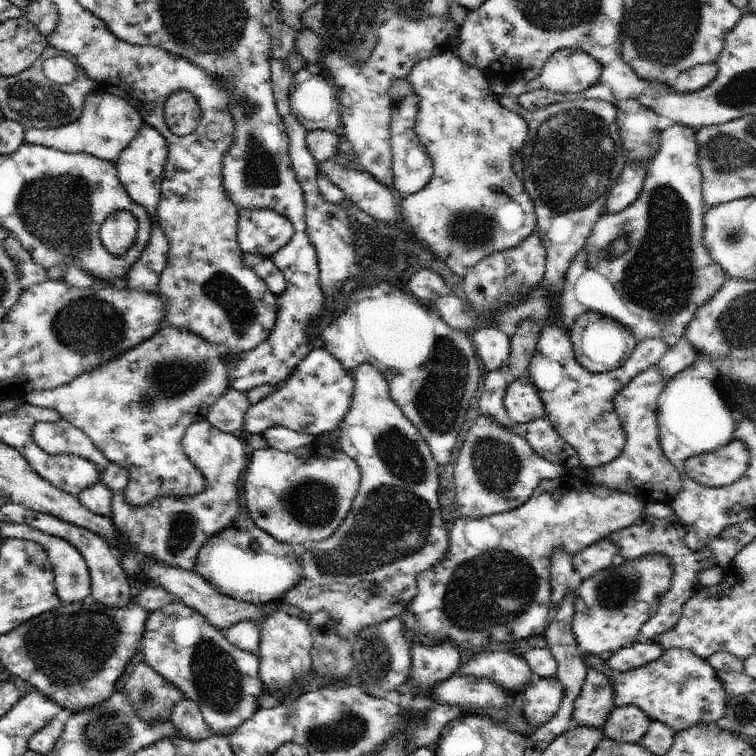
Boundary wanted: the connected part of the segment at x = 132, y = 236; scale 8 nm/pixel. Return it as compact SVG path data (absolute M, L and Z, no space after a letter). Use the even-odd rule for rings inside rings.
M118 211L106 218L99 235L106 250L122 258L128 254L130 247L136 246L136 232L139 229L139 222L130 211Z

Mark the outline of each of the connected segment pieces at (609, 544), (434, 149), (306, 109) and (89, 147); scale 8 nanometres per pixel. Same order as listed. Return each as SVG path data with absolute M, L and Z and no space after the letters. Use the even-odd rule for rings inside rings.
M610 536L602 538L592 545L588 545L582 552L573 556L572 564L579 576L586 580L600 570L612 567L619 560L620 546L610 540Z
M450 50L442 51L440 54L432 56L432 58L418 62L418 66L414 66L414 68L410 70L407 79L408 82L412 84L412 88L414 88L414 92L416 92L419 98L414 132L418 134L418 140L420 140L426 147L426 150L428 150L434 168L432 178L426 185L426 188L422 188L420 192L402 199L401 213L402 216L404 216L404 220L408 223L410 232L414 232L413 240L422 244L424 249L431 252L434 258L446 264L454 274L464 278L466 272L468 272L470 268L474 268L482 258L486 258L486 256L490 256L490 254L502 252L510 247L518 246L520 242L524 242L524 240L537 229L532 197L526 192L523 179L512 170L513 157L524 145L524 139L527 137L529 126L524 118L504 108L500 104L499 98L496 98L496 95L490 92L490 79L483 72L480 72L478 68L474 68L474 66L470 66L470 64L466 64L466 62L462 62L460 58L456 58Z
M304 66L290 88L290 108L307 132L340 131L339 93L323 75Z
M99 88L86 96L82 116L66 126L52 129L30 129L25 132L24 143L42 145L65 153L88 153L96 158L115 163L122 150L138 136L144 120L129 102Z

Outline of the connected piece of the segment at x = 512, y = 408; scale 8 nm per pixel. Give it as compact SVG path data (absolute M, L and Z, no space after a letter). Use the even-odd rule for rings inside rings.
M528 374L508 385L503 405L515 425L542 418L545 414L544 403Z

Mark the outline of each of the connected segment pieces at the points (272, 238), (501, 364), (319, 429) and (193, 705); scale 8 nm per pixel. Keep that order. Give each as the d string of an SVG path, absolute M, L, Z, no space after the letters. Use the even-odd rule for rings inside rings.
M239 210L238 246L246 254L270 257L294 236L294 226L274 210Z
M498 327L478 330L471 336L484 374L506 370L510 364L511 338Z
M320 347L312 349L310 354L294 368L294 372L286 379L285 386L277 388L266 399L261 400L258 404L251 404L244 418L244 429L251 433L267 431L272 426L283 426L290 430L306 433L313 437L320 437L326 433L333 432L346 418L352 406L352 394L354 394L354 376L352 371L346 370L341 362L330 354L326 348Z
M186 697L174 706L170 720L176 726L177 737L200 742L213 735L200 712L198 702L192 702Z

